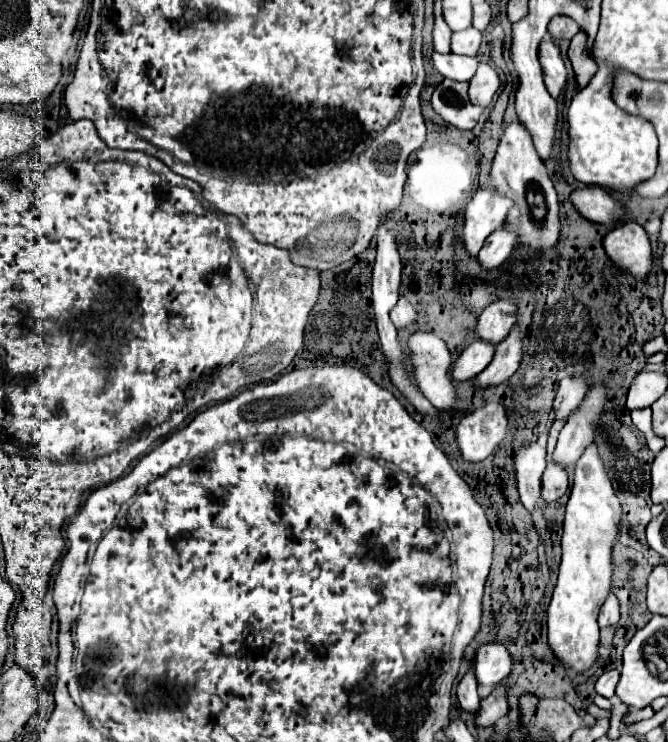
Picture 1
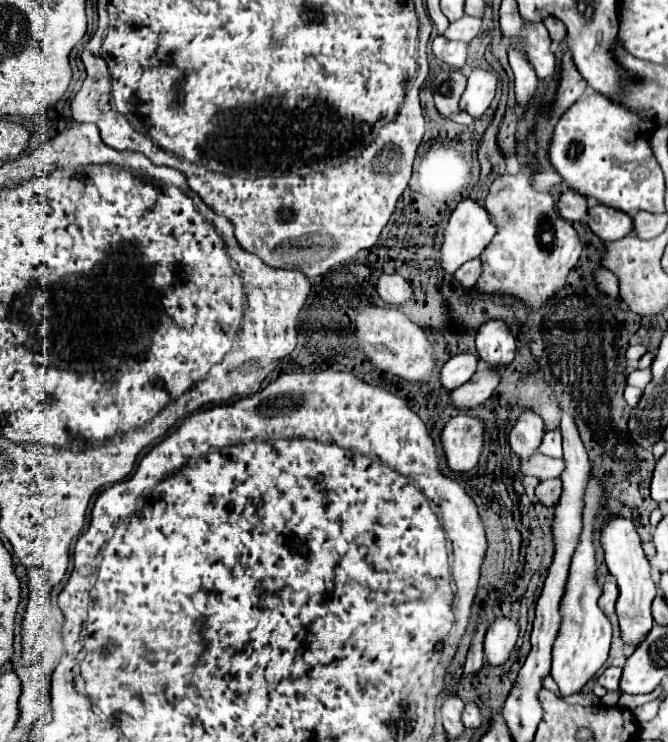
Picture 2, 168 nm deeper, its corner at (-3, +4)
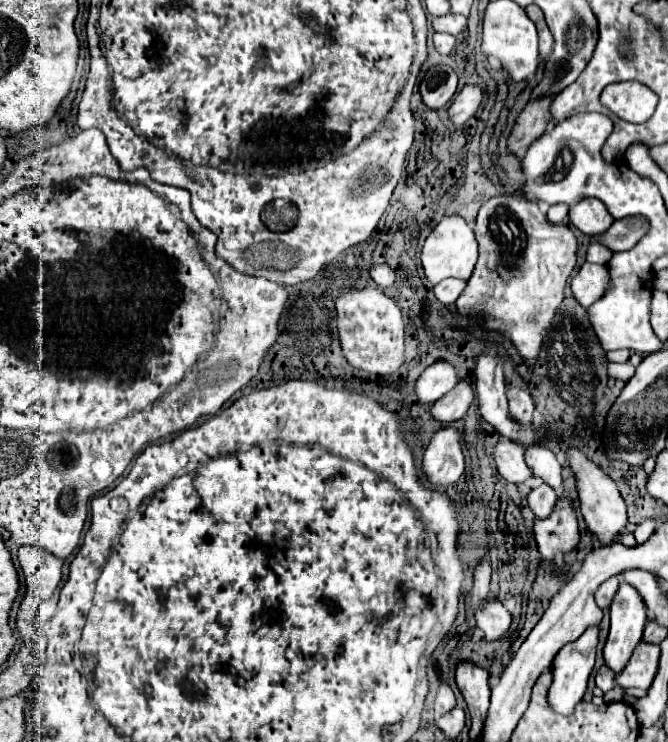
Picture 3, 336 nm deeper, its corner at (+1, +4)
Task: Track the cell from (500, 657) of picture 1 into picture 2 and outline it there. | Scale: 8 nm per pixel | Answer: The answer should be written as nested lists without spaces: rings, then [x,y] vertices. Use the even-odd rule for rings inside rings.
[[[506,616],[494,618],[486,630],[484,662],[490,666],[502,666],[518,640],[518,624]]]

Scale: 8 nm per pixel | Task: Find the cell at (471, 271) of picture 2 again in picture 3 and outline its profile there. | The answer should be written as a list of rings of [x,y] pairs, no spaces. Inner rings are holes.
[[[448,278],[448,280],[442,280],[440,284],[434,286],[434,294],[442,304],[454,304],[458,300],[458,296],[462,294],[464,286],[466,286],[464,280]]]

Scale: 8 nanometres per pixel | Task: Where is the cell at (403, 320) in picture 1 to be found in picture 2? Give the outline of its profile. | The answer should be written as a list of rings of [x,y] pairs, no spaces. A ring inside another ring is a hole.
[[[382,274],[378,278],[376,290],[378,290],[380,298],[388,306],[394,306],[394,308],[402,306],[404,302],[408,302],[412,298],[412,288],[400,274]]]

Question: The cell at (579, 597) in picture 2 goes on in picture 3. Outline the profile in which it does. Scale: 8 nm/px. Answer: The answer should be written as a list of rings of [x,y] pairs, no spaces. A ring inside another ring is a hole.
[[[592,626],[588,628],[576,642],[566,644],[552,662],[552,686],[548,690],[548,702],[552,704],[552,708],[558,714],[572,714],[574,706],[582,700],[584,692],[586,692],[586,684],[590,678],[590,672],[594,668],[594,660],[596,660],[596,646],[598,646],[598,636],[600,636],[600,626]]]

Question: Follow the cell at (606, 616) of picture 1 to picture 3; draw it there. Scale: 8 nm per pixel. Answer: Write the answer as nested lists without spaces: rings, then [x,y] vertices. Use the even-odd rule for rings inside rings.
[[[612,576],[612,578],[608,578],[608,580],[598,588],[598,592],[596,592],[596,604],[598,604],[602,610],[610,608],[616,590],[618,590],[618,578]]]

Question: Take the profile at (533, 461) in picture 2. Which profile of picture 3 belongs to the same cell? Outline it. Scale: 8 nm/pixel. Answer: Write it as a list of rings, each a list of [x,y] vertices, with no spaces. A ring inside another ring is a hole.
[[[500,438],[494,446],[494,462],[504,480],[520,484],[534,478],[534,472],[524,460],[524,446],[508,438]]]

